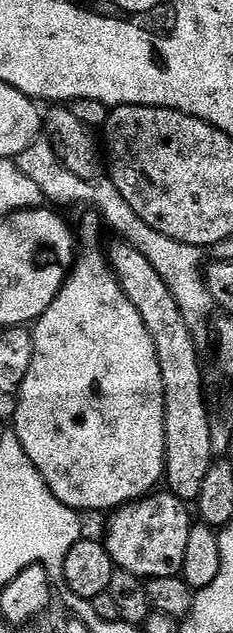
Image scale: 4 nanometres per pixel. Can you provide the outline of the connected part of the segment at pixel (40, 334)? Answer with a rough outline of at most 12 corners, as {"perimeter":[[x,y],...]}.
{"perimeter":[[98,252],[32,328],[16,435],[52,495],[164,468],[166,383]]}

